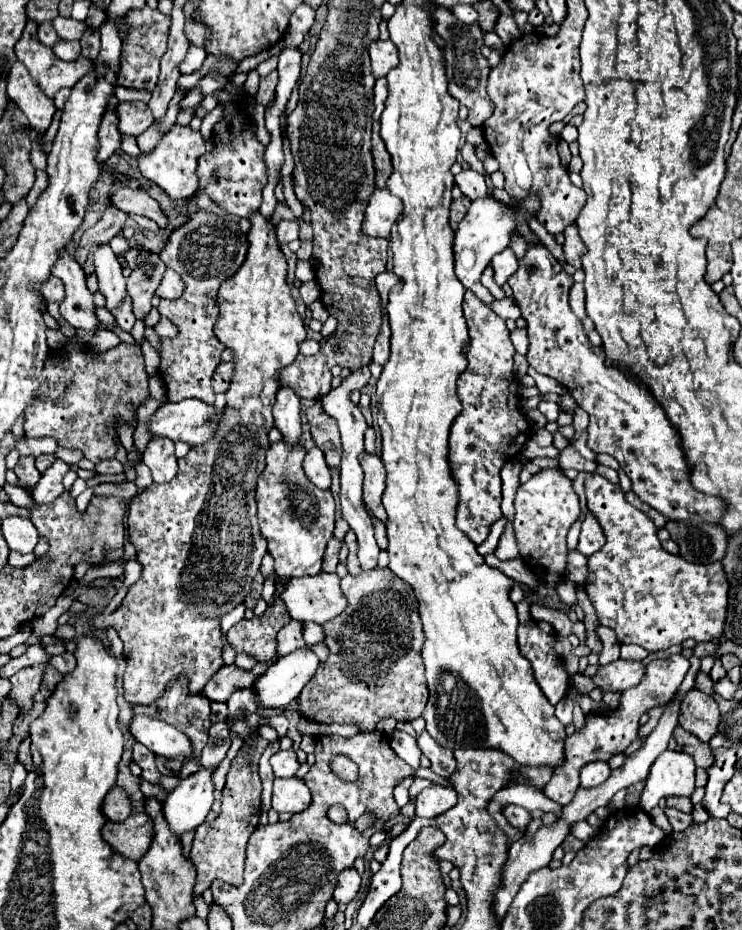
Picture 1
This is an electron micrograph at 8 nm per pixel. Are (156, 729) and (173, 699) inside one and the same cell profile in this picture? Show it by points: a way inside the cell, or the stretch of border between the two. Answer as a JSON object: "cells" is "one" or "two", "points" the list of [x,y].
{"cells":"two","points":[[134,715],[146,715],[150,716],[150,718],[157,718],[162,720],[162,722],[175,726],[180,732],[186,733],[191,742],[193,758]]}

